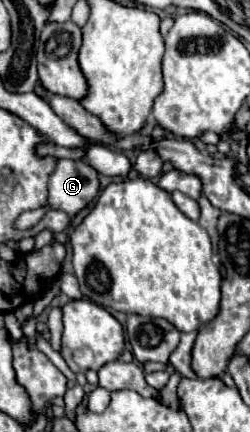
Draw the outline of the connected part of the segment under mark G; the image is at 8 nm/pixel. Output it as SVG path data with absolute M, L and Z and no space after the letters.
M57 160L49 176L49 208L59 208L75 216L99 194L99 180L95 168L83 160Z

